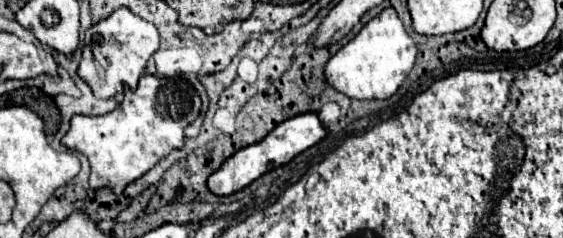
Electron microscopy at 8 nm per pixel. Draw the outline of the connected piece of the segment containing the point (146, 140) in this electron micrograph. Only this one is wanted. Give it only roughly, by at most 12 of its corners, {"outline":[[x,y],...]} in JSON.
{"outline":[[144,74],[104,116],[72,116],[62,144],[90,188],[124,188],[198,118],[184,78]]}

